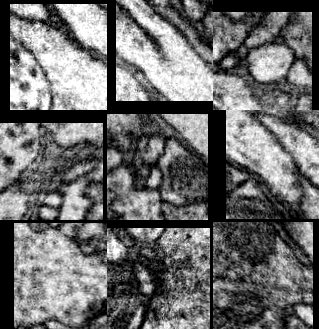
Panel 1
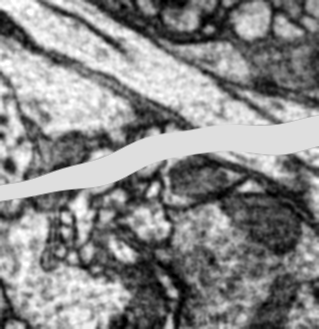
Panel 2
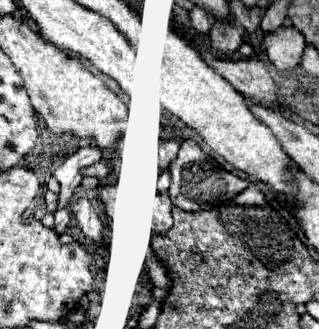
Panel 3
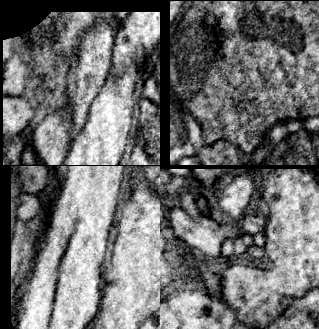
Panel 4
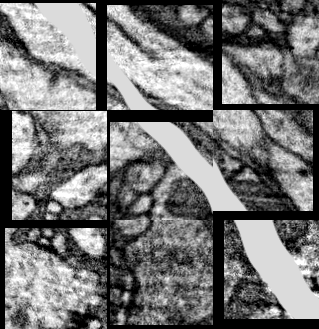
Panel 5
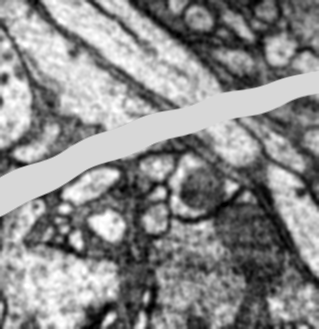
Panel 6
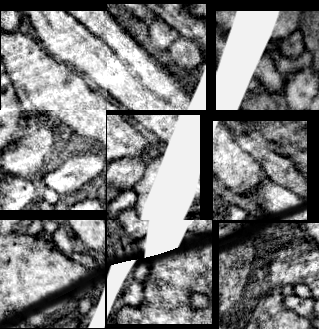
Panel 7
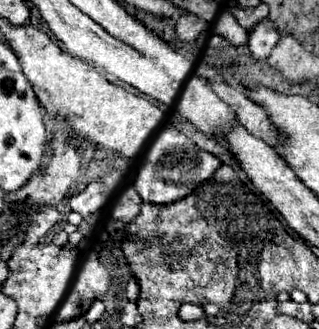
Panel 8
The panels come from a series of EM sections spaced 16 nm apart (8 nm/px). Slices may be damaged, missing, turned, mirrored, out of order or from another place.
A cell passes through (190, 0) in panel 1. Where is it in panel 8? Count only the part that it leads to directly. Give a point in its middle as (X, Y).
(189, 28)

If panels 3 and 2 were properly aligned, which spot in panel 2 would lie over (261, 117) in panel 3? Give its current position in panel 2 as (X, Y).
(236, 92)

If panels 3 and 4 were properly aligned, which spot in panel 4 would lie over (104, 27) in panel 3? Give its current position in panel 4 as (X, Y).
(67, 264)

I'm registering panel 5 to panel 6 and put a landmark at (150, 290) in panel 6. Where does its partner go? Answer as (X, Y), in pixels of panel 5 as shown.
(129, 290)

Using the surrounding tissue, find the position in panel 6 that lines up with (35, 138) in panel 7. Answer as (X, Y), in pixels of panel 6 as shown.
(46, 130)

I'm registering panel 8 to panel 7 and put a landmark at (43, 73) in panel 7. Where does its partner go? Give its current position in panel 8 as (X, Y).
(61, 71)

